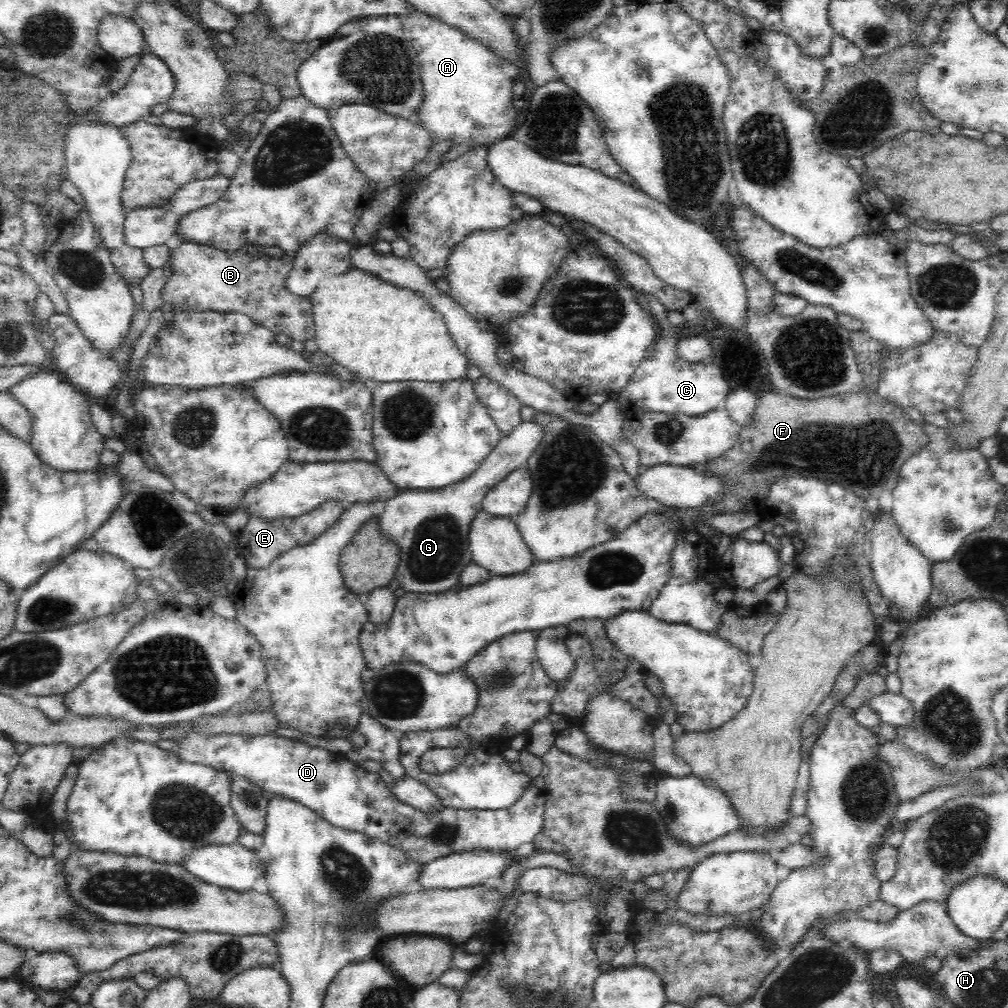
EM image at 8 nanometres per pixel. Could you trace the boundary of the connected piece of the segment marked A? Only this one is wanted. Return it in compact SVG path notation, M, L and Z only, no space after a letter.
M418 10L404 15L401 19L403 33L417 52L422 83L422 100L414 114L416 123L422 125L430 135L430 147L448 141L450 149L456 145L489 146L496 141L507 139L516 130L517 115L514 109L514 82L523 76L523 70L512 62L501 60L492 49L484 47L480 41L462 33L452 25L444 24L436 17Z

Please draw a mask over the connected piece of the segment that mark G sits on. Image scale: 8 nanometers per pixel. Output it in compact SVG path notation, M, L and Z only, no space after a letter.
M536 422L520 424L509 436L500 440L500 443L482 460L479 468L460 483L451 486L430 490L414 491L399 489L396 496L385 502L384 514L380 516L379 527L382 534L392 539L401 549L400 562L395 579L406 592L434 593L444 592L458 583L460 572L464 566L473 562L470 551L469 530L476 515L482 511L482 501L486 493L496 484L499 484L510 473L524 464L528 457L535 452L543 436L543 427Z

